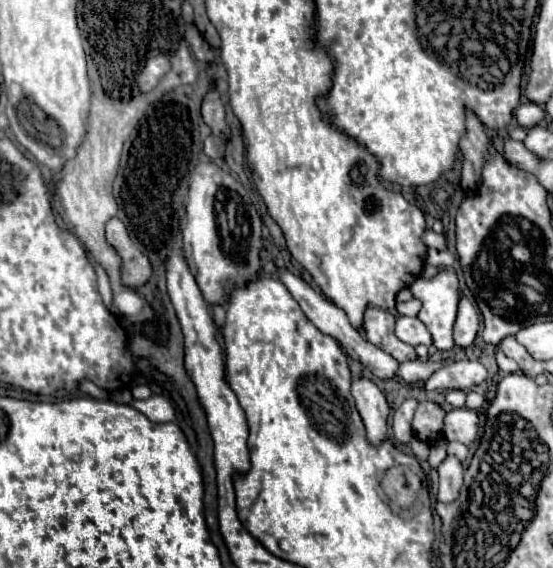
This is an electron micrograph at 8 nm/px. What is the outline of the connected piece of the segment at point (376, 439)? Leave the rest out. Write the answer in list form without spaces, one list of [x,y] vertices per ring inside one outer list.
[[[353,377],[351,379],[351,395],[353,395],[357,411],[361,413],[361,419],[365,423],[369,443],[379,445],[381,441],[387,439],[387,433],[389,433],[387,431],[389,407],[387,407],[385,395],[367,377]]]

